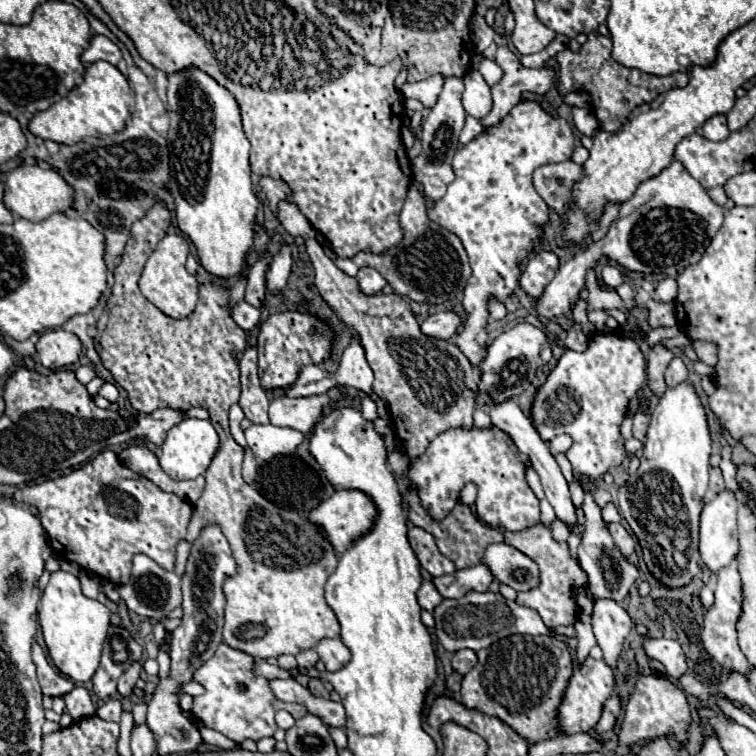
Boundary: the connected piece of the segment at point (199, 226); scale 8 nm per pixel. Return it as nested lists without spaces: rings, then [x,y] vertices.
[[[189,69],[169,75],[167,85],[167,113],[171,127],[167,133],[169,143],[169,181],[167,189],[175,201],[177,225],[193,241],[199,261],[215,277],[229,279],[243,273],[247,251],[253,247],[253,225],[257,221],[259,199],[253,193],[251,167],[249,167],[249,141],[241,129],[239,107],[233,95],[221,87],[213,77],[203,71]]]

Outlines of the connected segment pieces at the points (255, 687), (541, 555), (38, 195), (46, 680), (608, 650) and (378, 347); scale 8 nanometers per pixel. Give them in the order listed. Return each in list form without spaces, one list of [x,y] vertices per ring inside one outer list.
[[[225,643],[219,645],[215,655],[207,663],[203,663],[193,677],[205,687],[205,693],[193,699],[193,715],[201,719],[205,727],[223,733],[235,743],[243,743],[245,739],[259,741],[263,737],[273,737],[273,733],[277,731],[275,713],[279,709],[289,711],[295,719],[301,719],[309,713],[305,705],[279,701],[273,695],[269,681],[253,673],[253,657],[235,651]]]
[[[541,521],[523,531],[515,531],[515,533],[505,531],[503,535],[505,535],[505,543],[519,549],[529,559],[533,559],[539,565],[539,573],[541,573],[539,585],[527,593],[519,593],[515,601],[523,607],[535,609],[547,627],[573,625],[577,621],[575,587],[587,587],[587,573],[581,569],[579,561],[571,557],[569,545],[563,541],[555,541],[551,535],[551,525],[545,525]]]
[[[21,165],[5,173],[3,185],[5,185],[5,195],[3,195],[5,207],[13,215],[23,217],[27,221],[41,221],[51,213],[63,213],[65,209],[71,207],[73,201],[73,189],[65,183],[65,179],[61,179],[57,171],[41,169],[39,165]]]
[[[35,641],[33,643],[33,661],[37,667],[37,677],[39,677],[39,685],[43,689],[43,695],[49,697],[61,697],[67,695],[75,685],[47,659],[43,647]]]
[[[611,599],[595,601],[593,605],[593,617],[591,617],[593,633],[597,637],[597,645],[603,651],[603,661],[617,671],[621,653],[623,653],[623,641],[629,635],[633,621],[627,615],[627,611],[613,603]]]
[[[281,201],[279,221],[289,235],[305,237],[307,253],[315,267],[315,285],[319,295],[335,311],[341,323],[355,333],[365,349],[367,363],[375,373],[373,393],[389,403],[391,421],[403,423],[405,453],[419,457],[439,433],[455,427],[471,429],[479,375],[477,371],[473,373],[469,359],[459,351],[459,347],[425,335],[409,301],[401,295],[361,295],[361,291],[357,291],[355,277],[349,277],[323,253],[321,245],[315,241],[315,229],[295,205]]]

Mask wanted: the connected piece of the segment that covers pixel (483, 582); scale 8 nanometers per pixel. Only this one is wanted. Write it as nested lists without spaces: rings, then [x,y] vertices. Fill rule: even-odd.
[[[479,563],[477,567],[461,569],[451,575],[441,575],[431,581],[437,587],[437,591],[441,593],[441,597],[459,599],[467,591],[487,591],[489,583],[493,581],[493,575],[483,563]]]

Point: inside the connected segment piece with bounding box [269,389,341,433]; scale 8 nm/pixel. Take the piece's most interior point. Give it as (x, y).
(300, 414)

